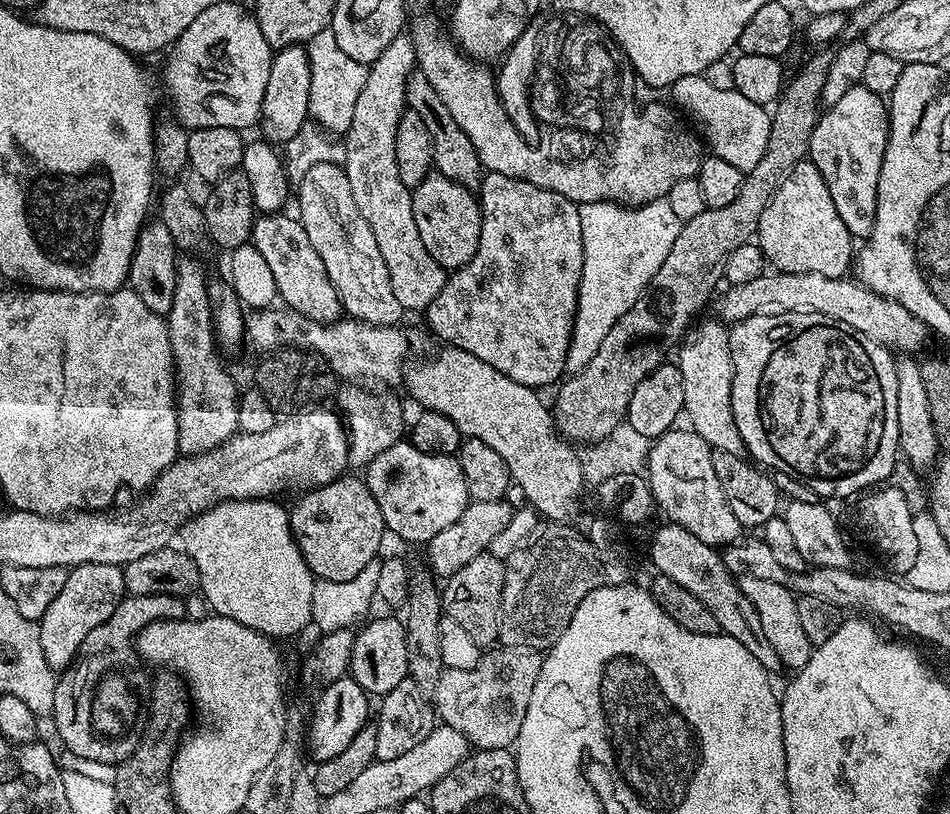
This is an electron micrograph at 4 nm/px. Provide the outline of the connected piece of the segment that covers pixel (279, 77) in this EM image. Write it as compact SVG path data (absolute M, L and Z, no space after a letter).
M295 44L279 49L270 66L270 82L266 82L266 98L258 121L263 139L273 146L284 146L309 123L310 58L305 45Z

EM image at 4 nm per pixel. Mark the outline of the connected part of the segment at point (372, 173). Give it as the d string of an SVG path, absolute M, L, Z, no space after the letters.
M411 35L396 36L394 42L378 54L376 61L367 65L366 86L362 86L358 94L354 122L350 122L350 130L342 140L342 167L346 178L350 178L354 202L362 218L370 222L378 250L382 250L382 262L386 262L390 286L394 286L394 298L398 298L409 313L419 308L420 311L426 310L430 302L438 298L438 290L442 290L446 279L446 269L434 262L426 246L422 246L418 225L414 222L412 193L402 186L402 178L398 178L398 162L394 158L398 122L406 111L406 82L416 67L416 48Z

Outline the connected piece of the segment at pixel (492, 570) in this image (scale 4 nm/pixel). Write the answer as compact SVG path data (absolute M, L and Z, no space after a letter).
M491 554L470 558L462 570L447 577L442 588L443 615L463 626L466 634L482 646L492 646L500 639L500 611L502 610L502 586L505 561Z

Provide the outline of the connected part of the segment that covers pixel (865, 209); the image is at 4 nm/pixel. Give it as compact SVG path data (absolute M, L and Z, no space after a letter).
M862 86L846 90L840 101L827 105L826 111L817 120L814 134L810 134L810 146L807 159L816 167L819 183L830 190L830 198L834 198L834 210L838 210L838 218L850 230L853 241L864 242L872 235L876 221L876 199L878 198L878 178L882 174L882 162L888 145L888 109L885 97L874 94Z

